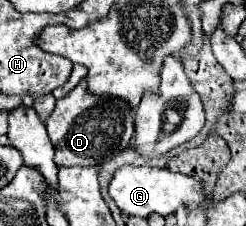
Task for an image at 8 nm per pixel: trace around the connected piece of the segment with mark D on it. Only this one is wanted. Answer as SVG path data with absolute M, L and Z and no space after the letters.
M80 81L64 99L56 101L56 109L46 119L48 135L56 149L56 163L70 167L102 167L104 161L118 155L130 145L134 133L134 113L120 105L120 101L102 101L102 97L90 97L86 93L86 81Z

